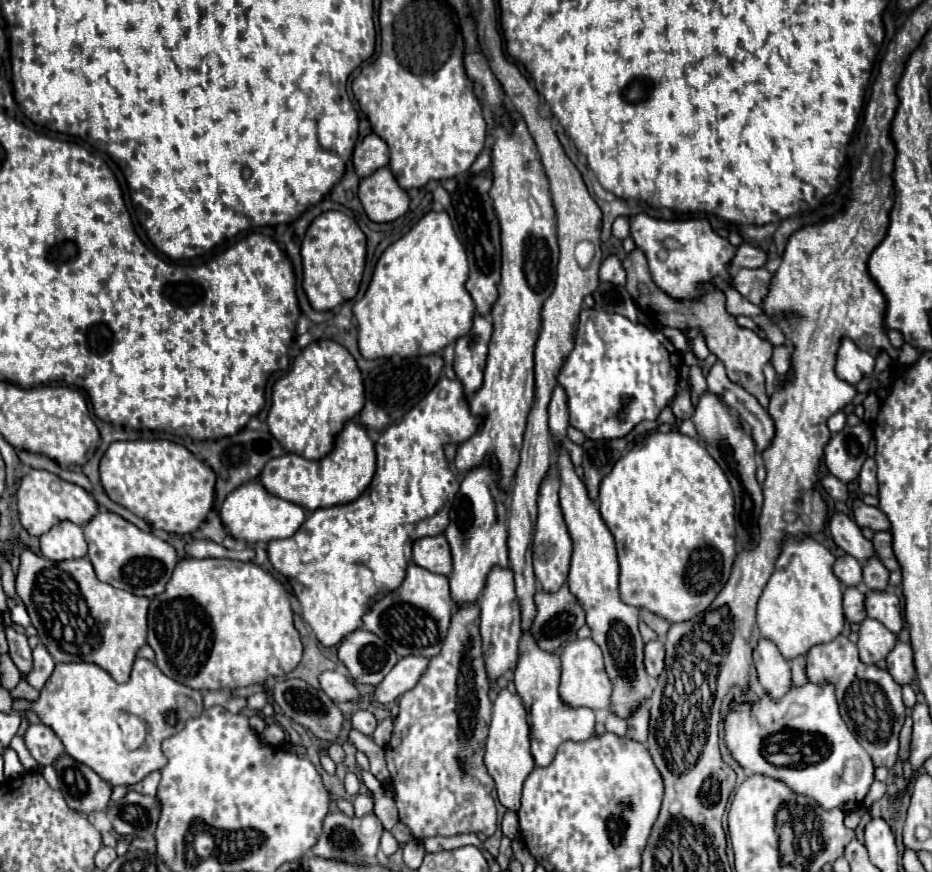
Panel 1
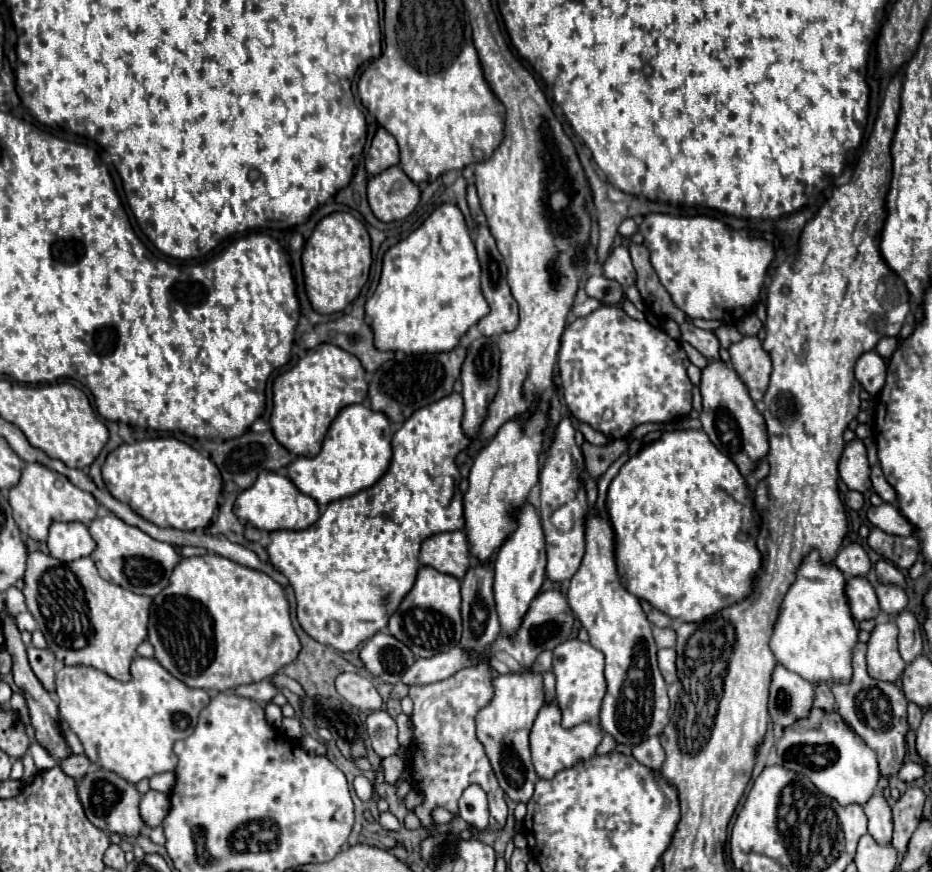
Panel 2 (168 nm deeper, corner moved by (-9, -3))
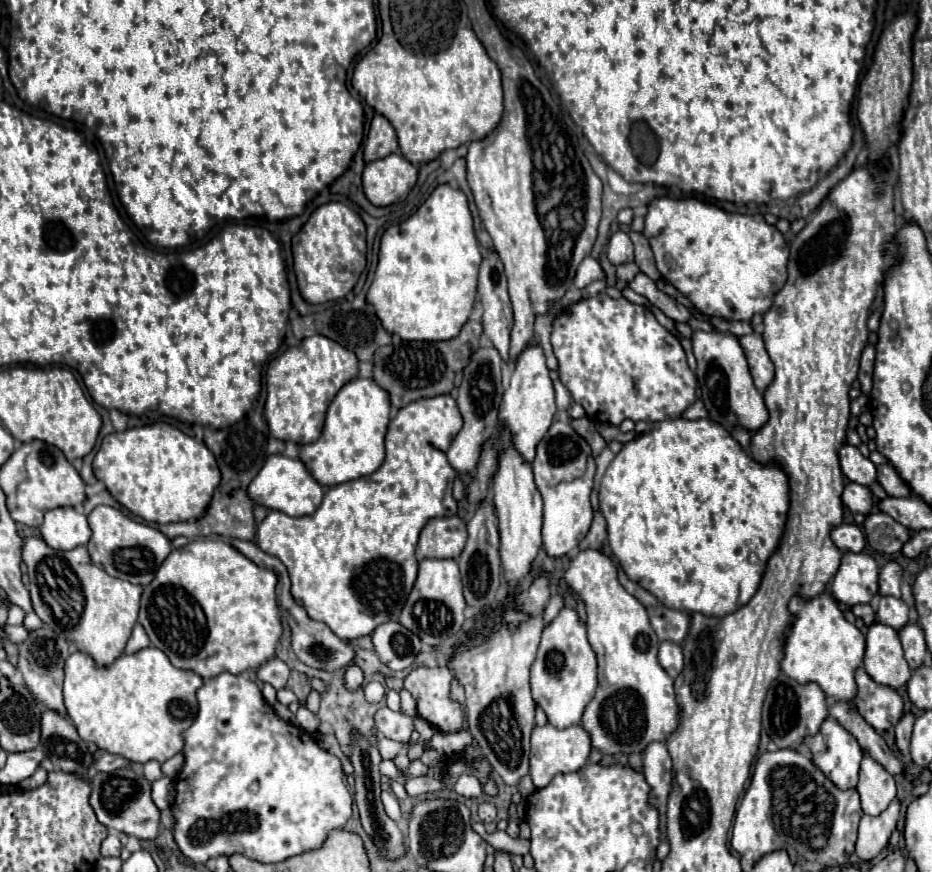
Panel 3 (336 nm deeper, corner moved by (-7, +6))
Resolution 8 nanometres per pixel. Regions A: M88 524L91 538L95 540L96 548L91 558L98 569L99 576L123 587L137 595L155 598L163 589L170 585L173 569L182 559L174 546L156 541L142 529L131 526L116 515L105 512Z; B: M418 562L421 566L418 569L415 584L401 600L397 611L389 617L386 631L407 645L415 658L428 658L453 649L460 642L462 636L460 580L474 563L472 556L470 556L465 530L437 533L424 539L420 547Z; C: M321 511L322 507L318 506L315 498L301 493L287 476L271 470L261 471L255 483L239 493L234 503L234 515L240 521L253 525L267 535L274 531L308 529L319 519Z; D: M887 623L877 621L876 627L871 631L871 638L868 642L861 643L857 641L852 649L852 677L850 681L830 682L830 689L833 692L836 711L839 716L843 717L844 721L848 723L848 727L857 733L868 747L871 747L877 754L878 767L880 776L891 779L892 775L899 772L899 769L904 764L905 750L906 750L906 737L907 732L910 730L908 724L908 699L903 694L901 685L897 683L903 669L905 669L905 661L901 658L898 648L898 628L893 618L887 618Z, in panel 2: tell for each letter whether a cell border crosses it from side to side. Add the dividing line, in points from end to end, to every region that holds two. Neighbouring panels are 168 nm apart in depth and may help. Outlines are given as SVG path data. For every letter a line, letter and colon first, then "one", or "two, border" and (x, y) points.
A: one
B: two, border (421, 565), (430, 566), (460, 579)
C: one
D: two, border (866, 643), (866, 671), (878, 680), (896, 682)

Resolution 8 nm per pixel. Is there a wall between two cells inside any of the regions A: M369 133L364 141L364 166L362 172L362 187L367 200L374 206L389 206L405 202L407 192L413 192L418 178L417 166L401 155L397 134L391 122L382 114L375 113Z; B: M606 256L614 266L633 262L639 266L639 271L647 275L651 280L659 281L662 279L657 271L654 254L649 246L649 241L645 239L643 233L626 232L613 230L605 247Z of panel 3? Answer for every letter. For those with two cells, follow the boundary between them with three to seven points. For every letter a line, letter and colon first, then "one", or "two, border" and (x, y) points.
A: two, border (399, 153), (393, 152), (366, 163)
B: two, border (628, 232), (628, 238), (633, 244), (634, 260)

